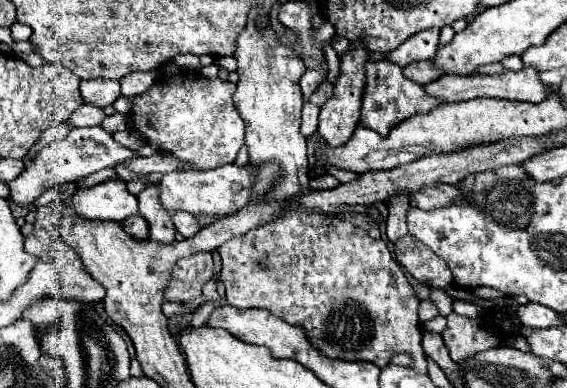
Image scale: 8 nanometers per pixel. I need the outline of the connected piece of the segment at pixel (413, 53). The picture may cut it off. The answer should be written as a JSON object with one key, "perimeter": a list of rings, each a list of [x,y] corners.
{"perimeter":[[[430,28],[430,30],[422,30],[414,36],[410,36],[406,40],[406,44],[398,46],[398,50],[388,52],[386,60],[404,68],[412,62],[434,58],[436,50],[438,50],[438,28]]]}

